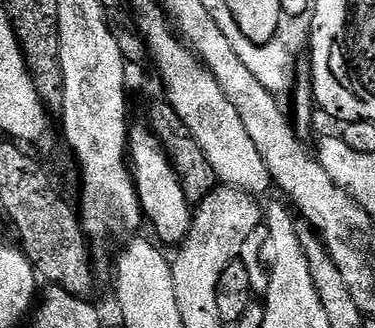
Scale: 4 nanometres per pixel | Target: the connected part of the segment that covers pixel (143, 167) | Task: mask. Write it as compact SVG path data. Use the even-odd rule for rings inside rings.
M133 128L129 132L128 157L145 218L149 222L150 220L152 221L157 235L164 242L175 243L175 245L183 242L190 230L192 207L186 200L186 192L184 191L182 183L179 181L178 175L175 173L174 168L170 163L169 155L166 154L166 150L162 146L160 138L149 128Z

